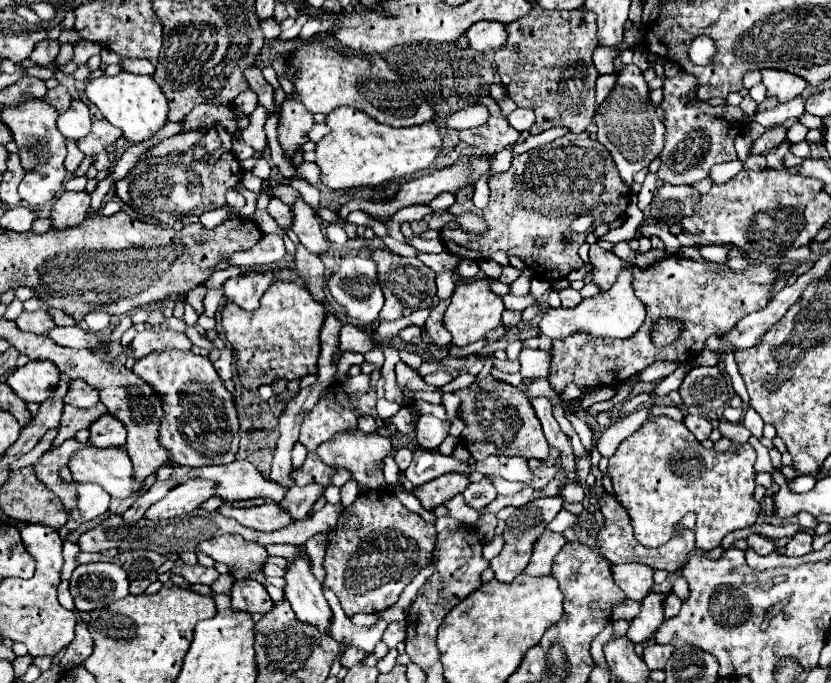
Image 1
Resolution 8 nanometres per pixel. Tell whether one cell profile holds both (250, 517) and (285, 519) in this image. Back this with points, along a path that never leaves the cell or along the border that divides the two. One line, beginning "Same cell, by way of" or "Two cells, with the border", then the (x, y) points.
Same cell, by way of (267, 520)

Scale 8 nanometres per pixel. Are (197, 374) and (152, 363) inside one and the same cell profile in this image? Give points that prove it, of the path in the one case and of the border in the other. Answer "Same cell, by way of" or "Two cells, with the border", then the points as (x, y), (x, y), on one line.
Same cell, by way of (191, 366)

